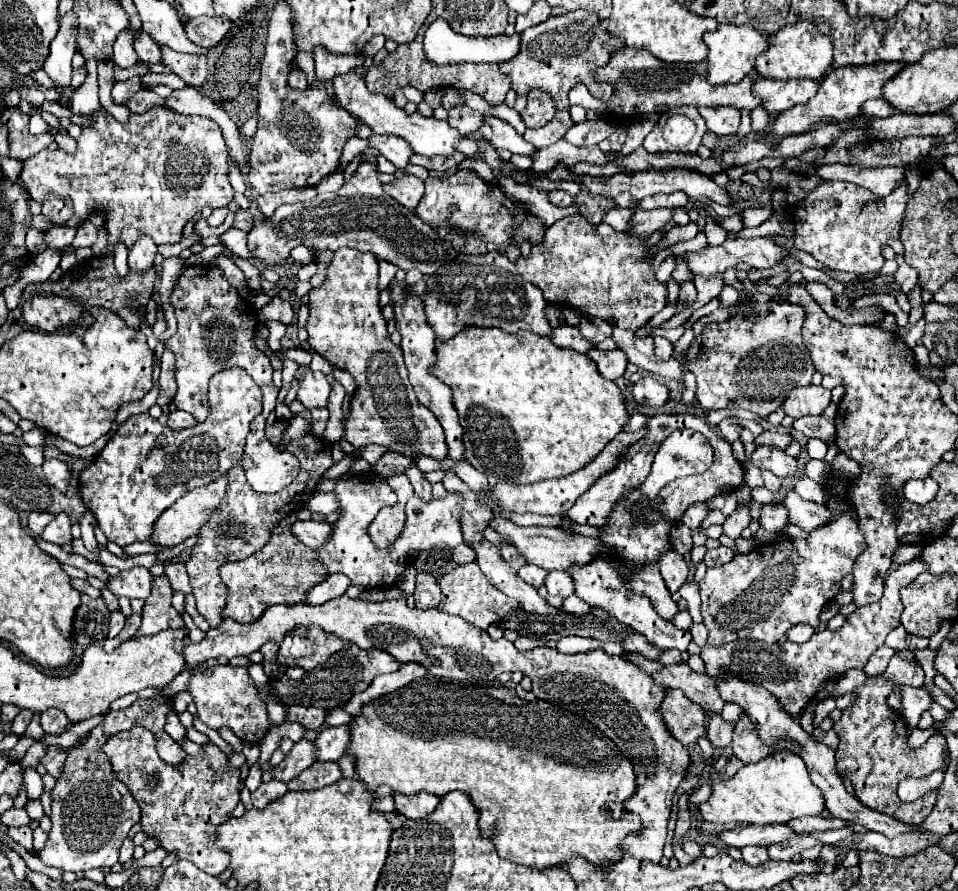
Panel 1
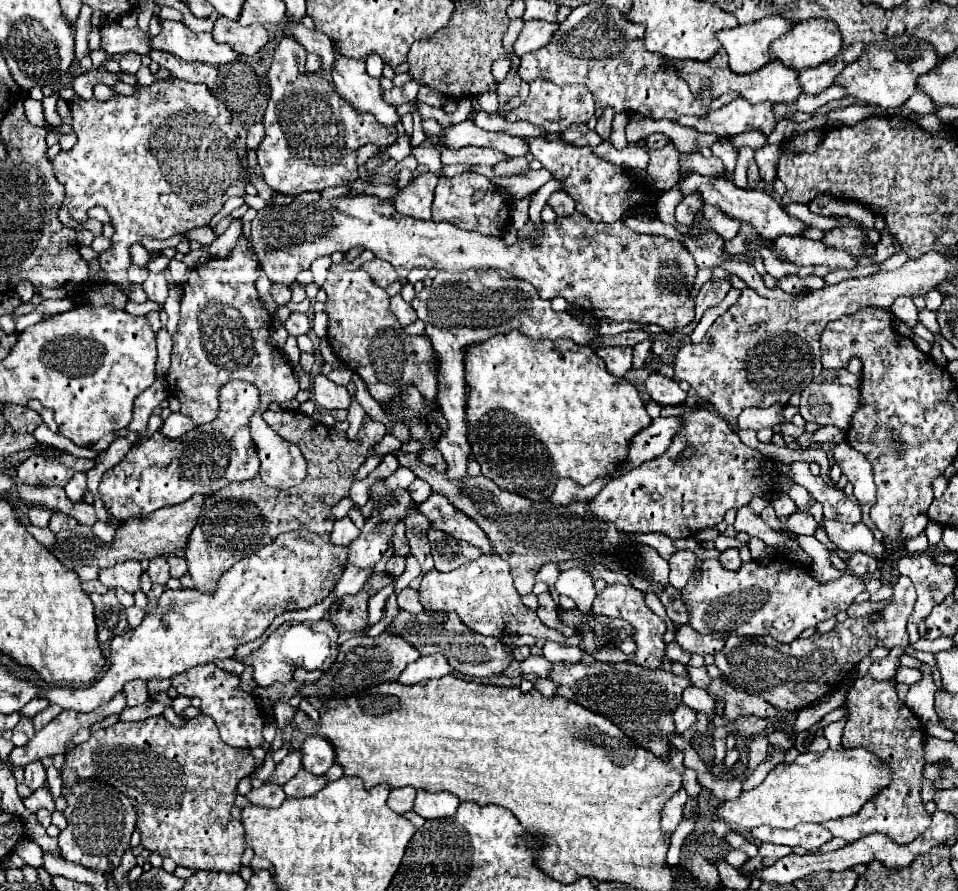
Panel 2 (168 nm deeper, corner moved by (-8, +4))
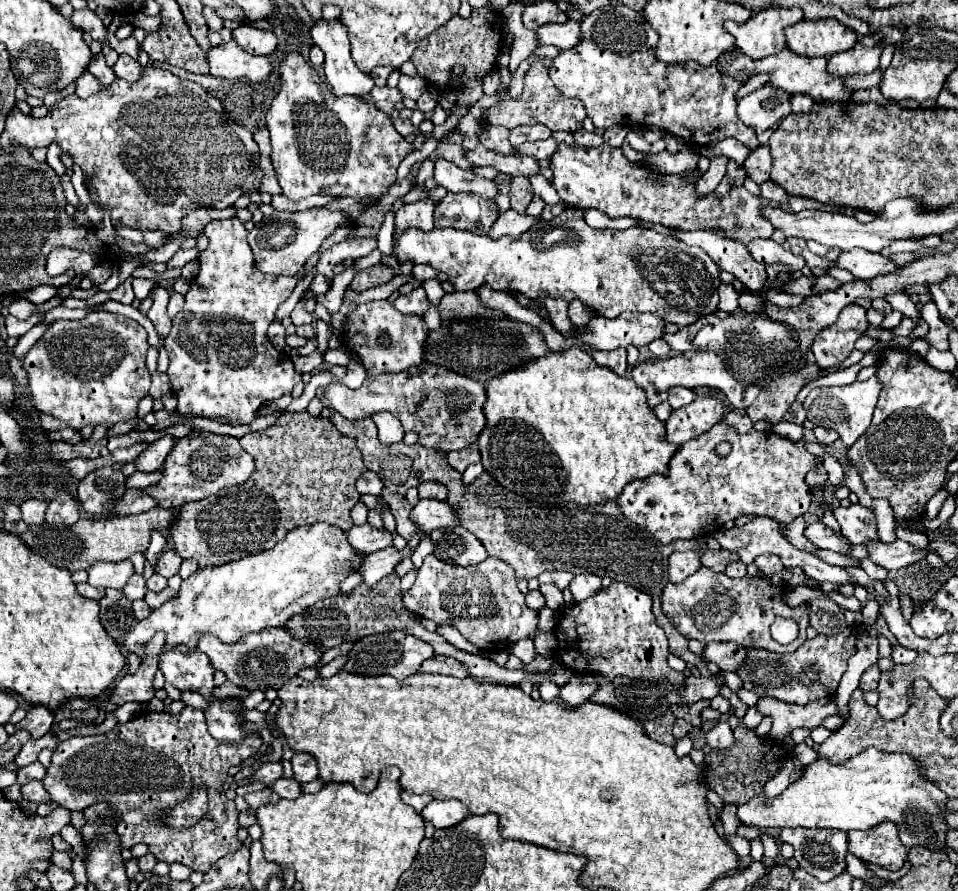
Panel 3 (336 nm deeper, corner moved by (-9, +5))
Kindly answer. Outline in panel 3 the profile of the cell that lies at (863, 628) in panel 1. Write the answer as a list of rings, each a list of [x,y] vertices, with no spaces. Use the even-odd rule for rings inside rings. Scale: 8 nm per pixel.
[[[847,626],[847,630],[839,634],[819,634],[791,654],[775,654],[763,648],[745,650],[745,664],[737,670],[745,690],[755,692],[757,696],[773,696],[789,704],[807,704],[811,700],[821,700],[835,694],[839,680],[847,670],[847,660],[857,652],[857,630]]]

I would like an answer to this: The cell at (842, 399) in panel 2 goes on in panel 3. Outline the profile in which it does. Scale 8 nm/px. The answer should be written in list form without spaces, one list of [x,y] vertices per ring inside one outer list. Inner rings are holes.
[[[875,376],[865,382],[853,382],[853,384],[841,386],[841,388],[815,388],[805,398],[803,408],[807,412],[807,420],[811,420],[815,426],[835,430],[839,434],[839,438],[843,440],[843,444],[849,448],[869,428],[879,392],[881,392],[881,384]]]

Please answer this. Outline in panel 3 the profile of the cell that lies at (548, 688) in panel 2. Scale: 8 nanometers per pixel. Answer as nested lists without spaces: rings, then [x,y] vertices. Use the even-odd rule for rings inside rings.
[[[581,674],[573,676],[567,684],[559,686],[559,698],[567,704],[583,704],[589,700],[589,696],[595,692],[597,682],[593,674]]]

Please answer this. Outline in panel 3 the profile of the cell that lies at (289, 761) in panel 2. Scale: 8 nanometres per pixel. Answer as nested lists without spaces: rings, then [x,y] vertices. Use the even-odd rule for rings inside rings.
[[[265,762],[261,764],[255,772],[253,772],[253,780],[255,782],[263,782],[265,786],[273,784],[277,778],[283,776],[283,766],[281,762]]]

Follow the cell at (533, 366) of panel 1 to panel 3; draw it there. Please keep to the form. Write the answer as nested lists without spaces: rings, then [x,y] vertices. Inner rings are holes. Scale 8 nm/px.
[[[579,346],[565,352],[547,352],[489,380],[483,414],[487,424],[477,444],[485,472],[507,490],[543,504],[603,504],[615,500],[631,480],[667,470],[671,456],[679,448],[663,440],[665,424],[647,406],[643,388],[599,366]]]

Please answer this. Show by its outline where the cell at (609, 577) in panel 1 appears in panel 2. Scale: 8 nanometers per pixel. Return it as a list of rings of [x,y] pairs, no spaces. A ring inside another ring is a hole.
[[[676,625],[676,629],[678,629],[676,641],[688,653],[698,653],[698,655],[704,657],[704,655],[716,655],[724,649],[724,639],[714,639],[710,635],[700,635],[690,625]]]

